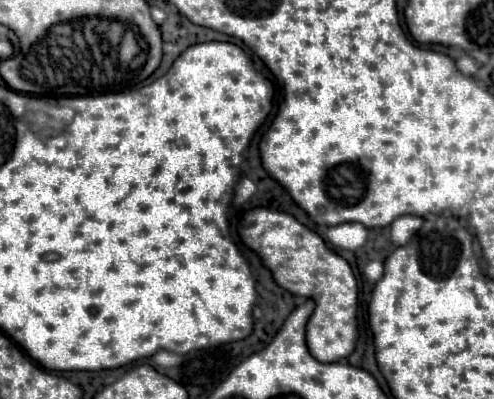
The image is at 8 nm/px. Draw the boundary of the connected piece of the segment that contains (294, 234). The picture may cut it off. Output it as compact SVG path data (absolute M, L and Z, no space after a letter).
M253 208L241 218L237 232L243 244L261 258L265 268L271 270L273 280L281 288L285 288L287 292L295 296L311 298L315 302L315 310L307 322L307 348L311 356L319 362L337 362L341 358L347 358L353 352L355 340L357 340L357 280L353 276L351 266L341 256L331 252L321 240L321 236L317 236L315 232L311 232L309 228L305 228L303 224L299 224L293 216L285 212Z

